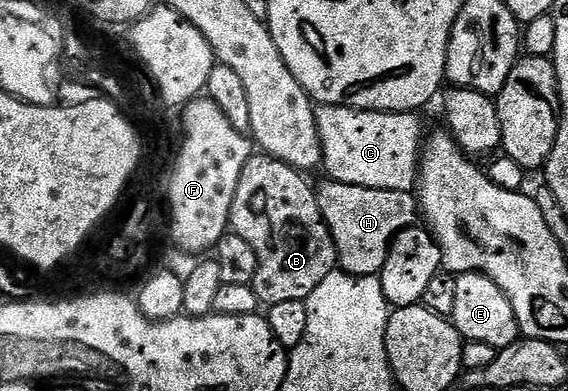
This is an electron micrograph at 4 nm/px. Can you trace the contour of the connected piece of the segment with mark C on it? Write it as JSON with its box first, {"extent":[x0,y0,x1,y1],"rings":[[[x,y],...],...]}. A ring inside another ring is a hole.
{"extent":[315,105,424,190],"rings":[[[322,105],[315,110],[318,136],[322,142],[324,171],[331,180],[344,185],[363,186],[366,189],[415,190],[420,170],[420,152],[424,146],[422,123],[417,114],[409,111],[358,111],[355,107]]]}

